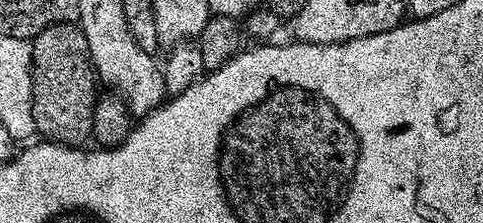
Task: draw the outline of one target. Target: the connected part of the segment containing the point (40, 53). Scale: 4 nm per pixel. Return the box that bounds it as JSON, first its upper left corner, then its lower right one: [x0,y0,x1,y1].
[31,24,99,147]

